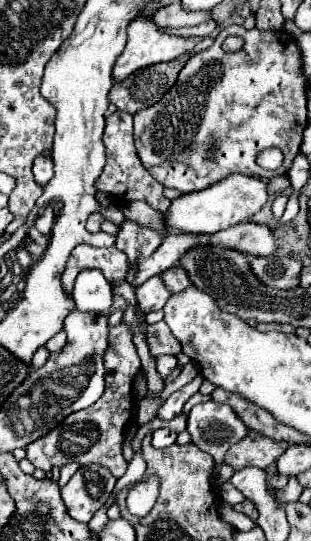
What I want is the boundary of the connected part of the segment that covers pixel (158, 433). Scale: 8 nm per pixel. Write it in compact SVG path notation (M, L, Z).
M157 428L151 434L151 444L155 448L167 448L167 446L175 444L175 440L177 440L177 432L173 432L169 428Z

